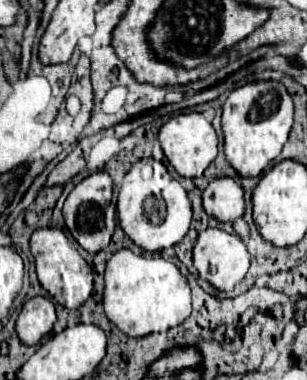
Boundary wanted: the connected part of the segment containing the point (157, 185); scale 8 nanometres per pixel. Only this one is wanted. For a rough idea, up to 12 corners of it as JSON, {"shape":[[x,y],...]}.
{"shape":[[162,162],[132,164],[118,220],[146,252],[182,242],[192,206]]}

